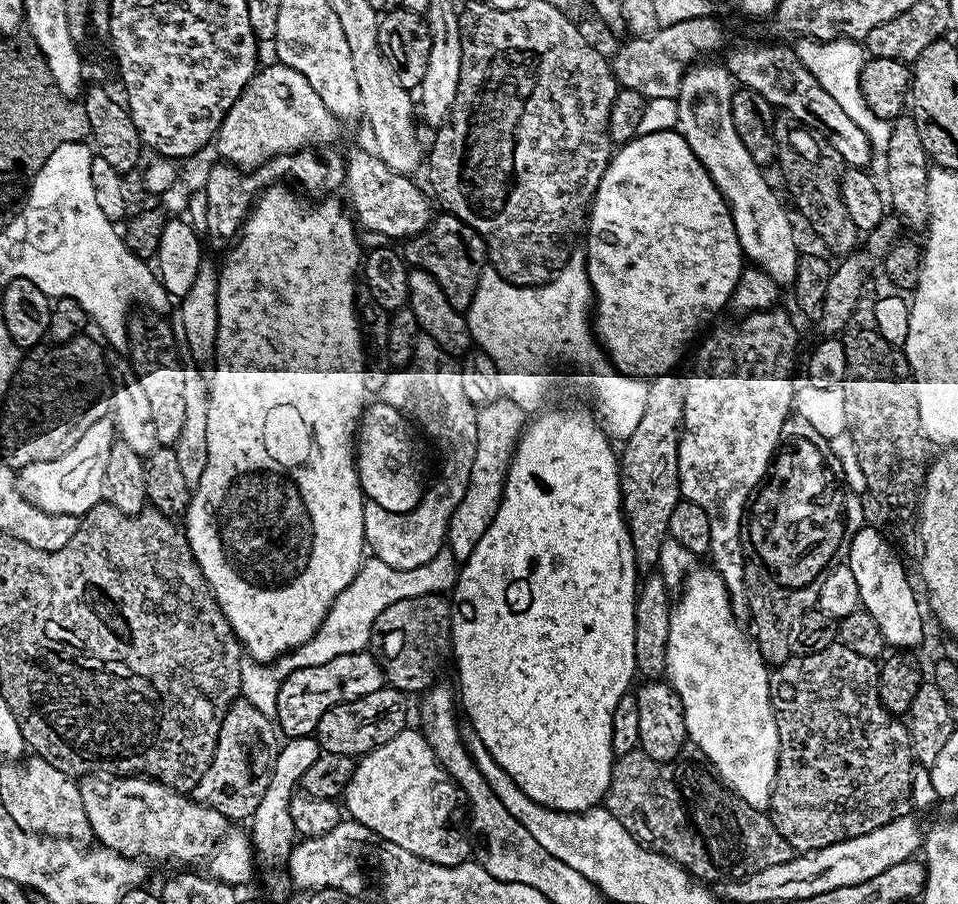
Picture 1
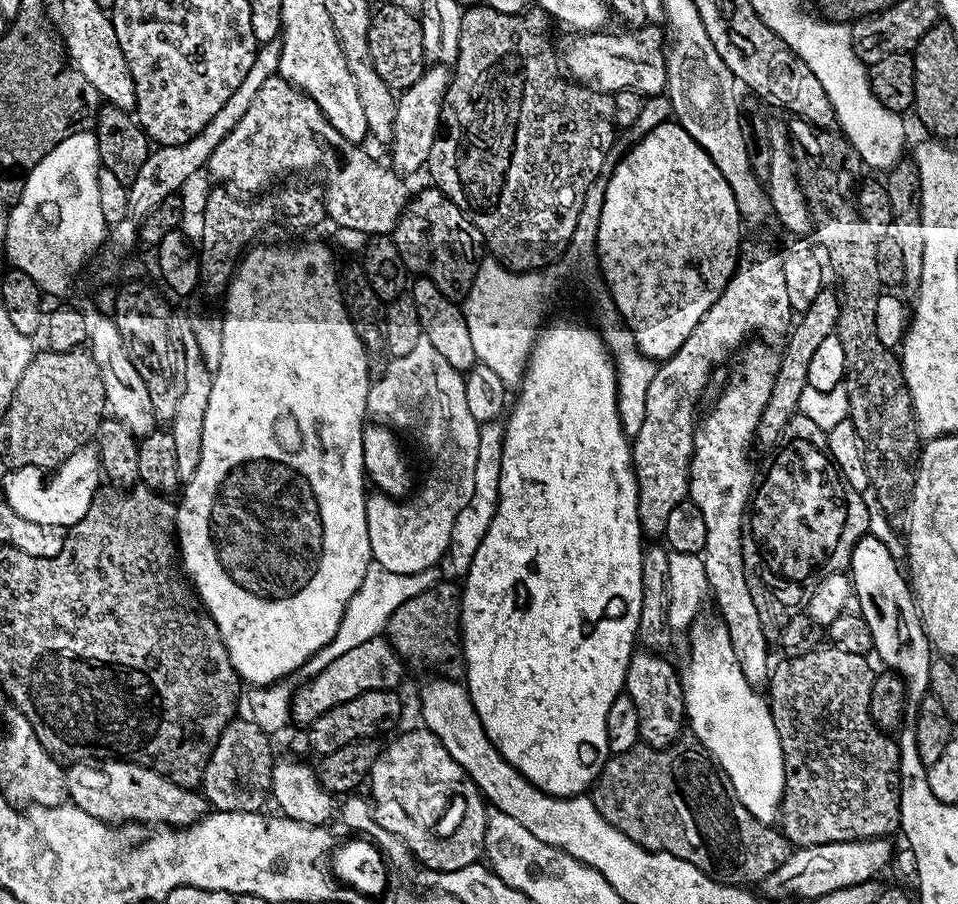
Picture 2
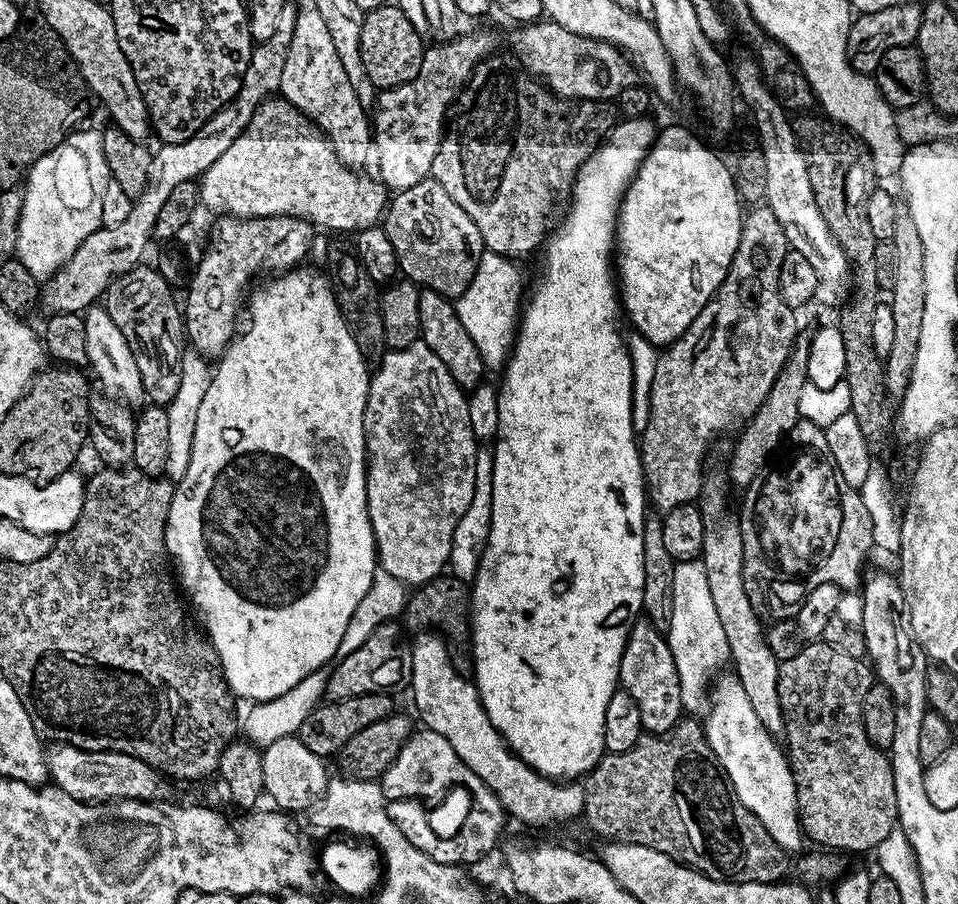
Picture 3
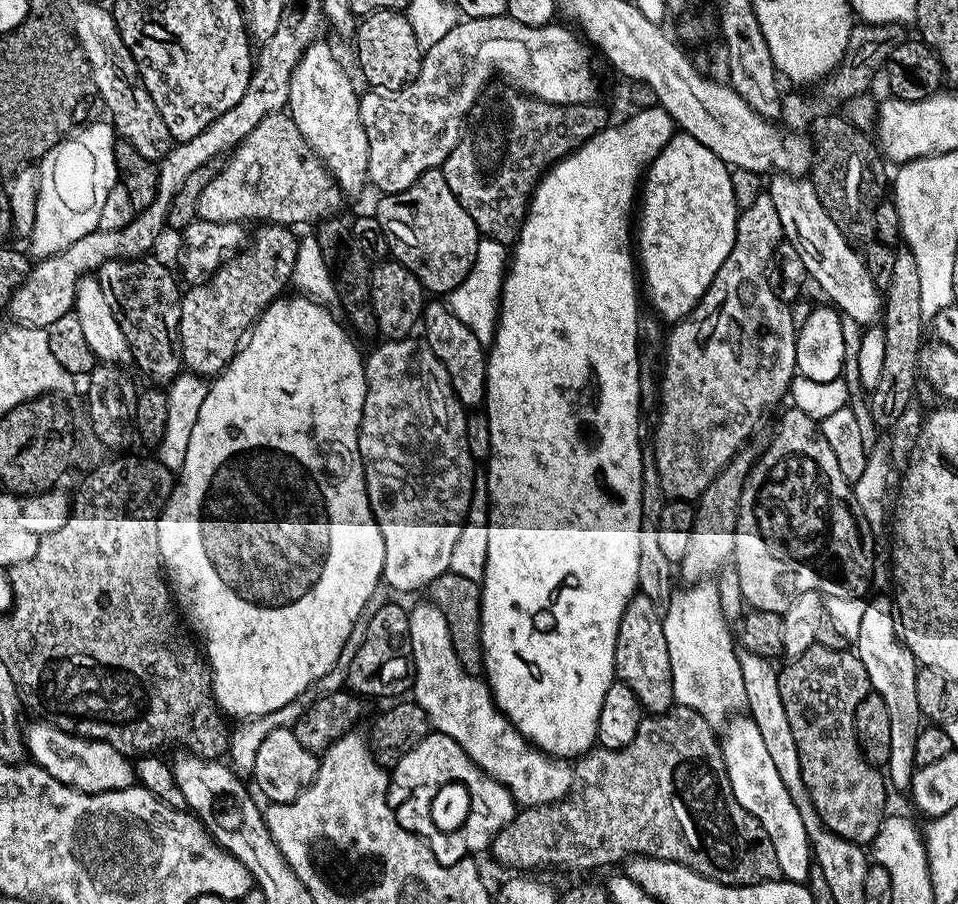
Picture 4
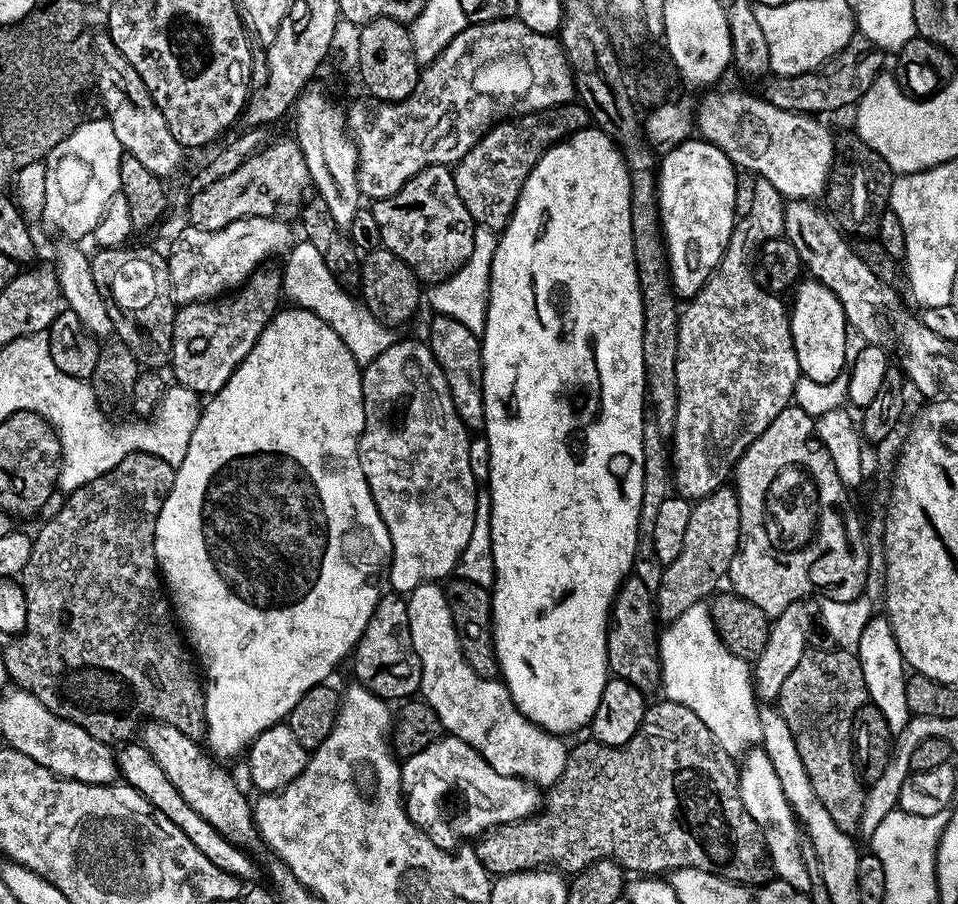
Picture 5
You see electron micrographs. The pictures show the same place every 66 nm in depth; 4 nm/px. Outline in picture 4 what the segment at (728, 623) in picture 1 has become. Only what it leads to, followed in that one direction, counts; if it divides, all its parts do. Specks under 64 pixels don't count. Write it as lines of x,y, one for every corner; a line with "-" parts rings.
734,715
724,724
720,752
724,756
734,798
738,798
741,806
750,814
754,814
754,818
758,818
762,830
766,830
774,846
774,854
778,857
781,877
793,880
795,884
805,883
814,867
806,826
802,826
802,814
798,814
798,806
794,806
790,790
786,790
782,778
778,775
778,769
774,767
774,761
766,751
762,733
759,732
758,726
754,726
751,716

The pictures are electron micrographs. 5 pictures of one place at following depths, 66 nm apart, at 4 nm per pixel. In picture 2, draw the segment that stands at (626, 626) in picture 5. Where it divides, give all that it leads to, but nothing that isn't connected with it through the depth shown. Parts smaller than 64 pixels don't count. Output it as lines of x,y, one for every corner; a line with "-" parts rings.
647,650
633,651
624,679
626,694
634,698
634,707
638,710
641,741
651,748
669,748
681,739
683,732
680,731
686,728
682,676
664,659
668,658

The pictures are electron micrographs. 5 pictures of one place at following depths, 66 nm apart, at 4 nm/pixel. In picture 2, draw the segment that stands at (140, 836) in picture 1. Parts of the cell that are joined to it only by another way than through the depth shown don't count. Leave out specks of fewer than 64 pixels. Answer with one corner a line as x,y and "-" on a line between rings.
115,758
102,763
87,761
71,763
65,769
64,786
65,793
72,804
78,806
80,810
85,810
91,817
117,826
129,823
147,823
152,826
166,824
169,827
185,828
195,824
197,820
203,819
210,808
208,799
197,789
180,787
173,780
152,771
152,769

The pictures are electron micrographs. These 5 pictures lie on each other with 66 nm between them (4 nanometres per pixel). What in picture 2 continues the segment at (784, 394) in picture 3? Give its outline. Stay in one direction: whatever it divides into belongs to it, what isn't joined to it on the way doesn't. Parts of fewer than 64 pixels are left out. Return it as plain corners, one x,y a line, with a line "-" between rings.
823,290
814,302
810,303
809,309
795,321
794,327
786,337
788,345
782,348
780,366
774,380
774,390
770,392
770,402
766,402
766,410
762,412
762,418
756,427
755,443
764,447
764,450
775,448
780,441
782,430
786,430
786,422
797,415
802,398
802,390
808,387
808,375
810,374
810,362
814,358
818,346
826,342
836,331
836,323
840,314
840,303
837,293

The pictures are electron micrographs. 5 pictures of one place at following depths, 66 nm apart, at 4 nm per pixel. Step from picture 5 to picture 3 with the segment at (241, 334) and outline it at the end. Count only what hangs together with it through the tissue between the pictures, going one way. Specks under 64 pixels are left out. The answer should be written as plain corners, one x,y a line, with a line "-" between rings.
221,215
220,220
216,224
216,229
212,232
212,241
208,244
208,249
204,252
204,257
196,264
196,273
191,273
190,279
187,281
186,289
188,288
188,293
185,294
184,300
182,296
182,332
186,337
188,335
188,340
190,343
191,351
199,352
201,356
205,358
219,358
224,355
225,348
232,343
234,339
234,333
237,331
236,328
236,315
241,315
242,305
246,300
246,293
249,291
252,279
255,278
259,272
268,272
264,274
282,274
287,270
292,270
297,267
296,264
304,255
308,252
308,247
312,244
312,232
314,232
313,225
307,220
300,220
296,216
225,216

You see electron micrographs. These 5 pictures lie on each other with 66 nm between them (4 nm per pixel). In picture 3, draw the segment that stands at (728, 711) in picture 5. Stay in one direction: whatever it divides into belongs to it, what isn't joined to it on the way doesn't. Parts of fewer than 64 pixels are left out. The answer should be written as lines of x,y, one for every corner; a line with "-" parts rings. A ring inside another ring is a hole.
703,559
677,561
671,578
673,605
671,620
666,629
670,652
678,669
682,689
682,704
687,713
698,716
707,709
710,673
731,659
729,643
711,597
709,579
-
708,684
708,685
707,685
-
706,687
706,688
705,688

